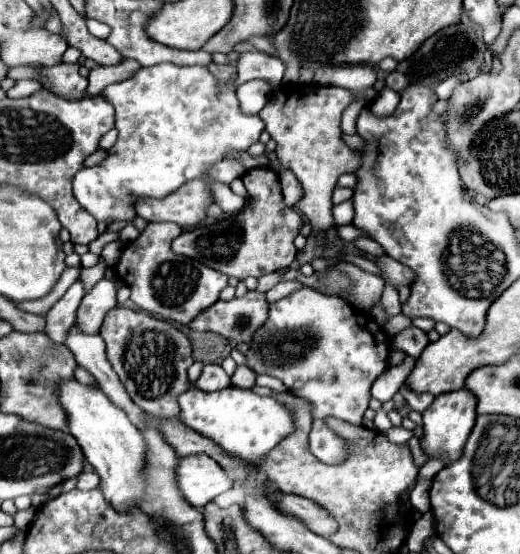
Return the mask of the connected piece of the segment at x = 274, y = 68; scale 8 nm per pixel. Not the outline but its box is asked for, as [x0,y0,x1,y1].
[237,51,283,89]

